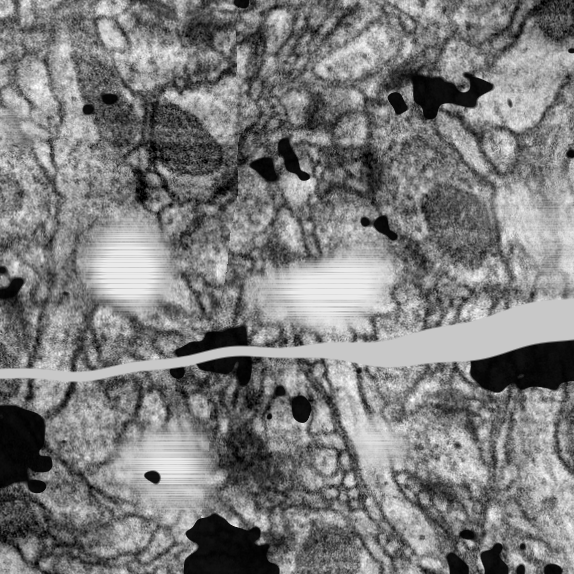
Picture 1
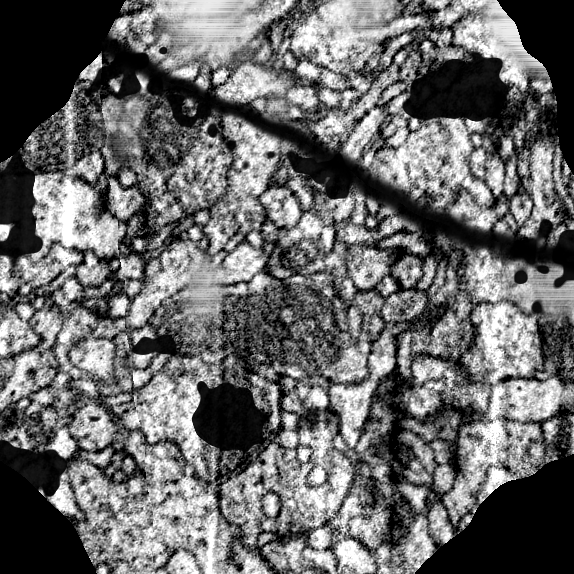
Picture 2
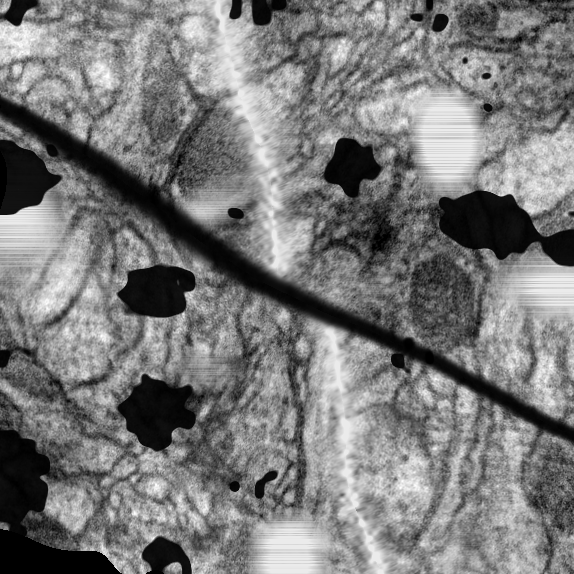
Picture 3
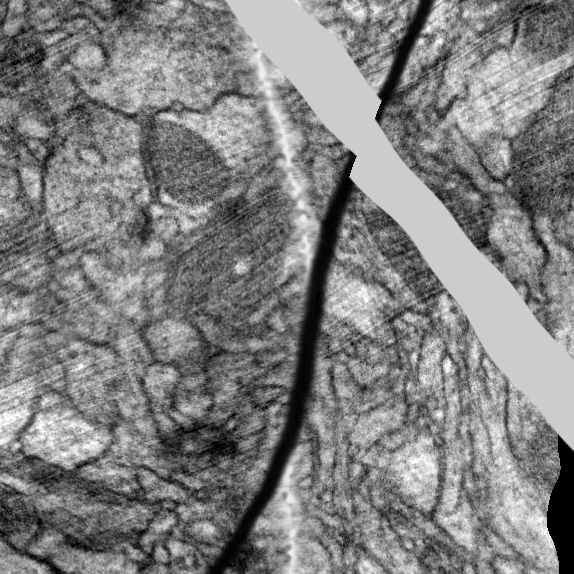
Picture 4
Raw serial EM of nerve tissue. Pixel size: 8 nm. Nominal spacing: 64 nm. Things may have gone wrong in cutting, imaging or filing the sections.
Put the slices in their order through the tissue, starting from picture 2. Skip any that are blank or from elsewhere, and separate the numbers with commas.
2, 4, 3, 1

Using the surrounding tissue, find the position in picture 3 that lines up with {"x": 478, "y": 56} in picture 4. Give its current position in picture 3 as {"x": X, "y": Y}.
{"x": 518, "y": 130}

